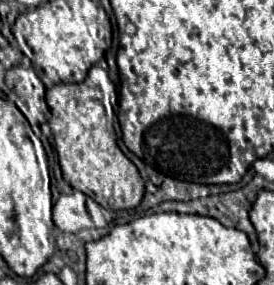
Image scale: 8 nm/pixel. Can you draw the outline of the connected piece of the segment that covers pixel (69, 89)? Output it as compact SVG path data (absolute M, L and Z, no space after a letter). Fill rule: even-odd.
M97 64L89 69L83 82L57 84L47 90L47 104L51 108L49 126L65 182L107 210L129 210L141 202L145 182L135 164L117 146L112 103L118 103L117 89L107 70Z

